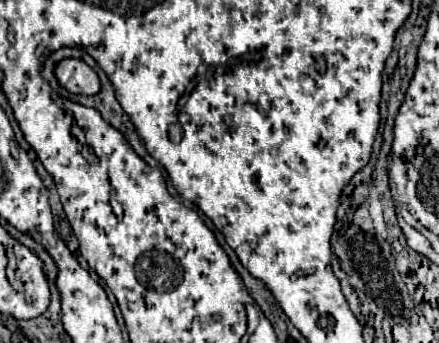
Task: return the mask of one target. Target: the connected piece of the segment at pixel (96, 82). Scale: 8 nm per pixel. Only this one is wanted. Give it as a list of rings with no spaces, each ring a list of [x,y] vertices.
[[[64,59],[56,67],[56,77],[64,89],[80,95],[100,93],[100,79],[94,69],[90,69],[80,59]]]

